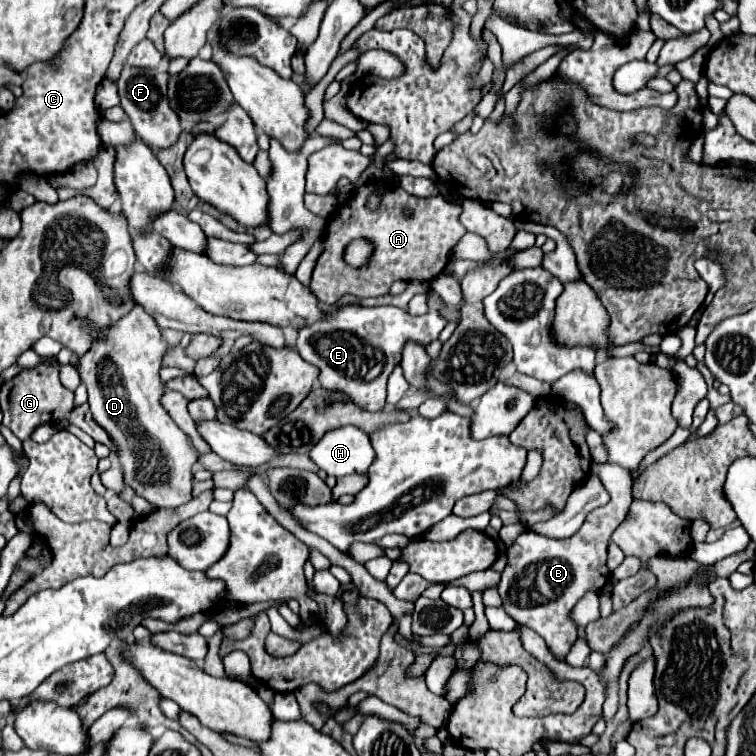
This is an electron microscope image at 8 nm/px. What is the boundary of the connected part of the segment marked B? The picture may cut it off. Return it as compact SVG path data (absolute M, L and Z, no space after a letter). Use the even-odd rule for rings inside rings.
M610 500L606 506L594 508L586 516L582 528L566 540L552 540L534 532L524 532L516 544L508 548L508 564L498 586L504 610L520 626L538 632L560 660L564 660L568 648L578 636L578 626L570 618L572 608L588 590L600 592L610 578L610 570L606 566L606 550L612 532L626 518L626 514L628 506L620 504L620 500Z

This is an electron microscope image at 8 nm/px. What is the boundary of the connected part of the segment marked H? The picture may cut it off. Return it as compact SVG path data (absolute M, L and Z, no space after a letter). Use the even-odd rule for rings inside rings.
M340 426L324 434L324 438L310 450L312 462L328 476L362 474L374 462L374 448L370 436L360 428Z

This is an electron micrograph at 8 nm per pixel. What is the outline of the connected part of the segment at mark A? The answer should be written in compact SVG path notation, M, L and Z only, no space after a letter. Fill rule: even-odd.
M366 182L360 188L356 188L352 198L346 200L328 218L324 250L316 260L316 270L312 272L312 282L310 282L314 296L328 306L332 306L344 294L352 294L356 298L388 294L388 288L394 280L410 282L410 280L436 278L446 268L452 248L466 234L466 228L458 220L458 216L462 214L460 204L448 202L442 196L416 198L406 190L402 190L398 184L390 186L390 182L382 186L384 192L378 210L366 208L368 196L374 194L378 182ZM404 208L410 208L414 216L408 218L402 212ZM356 238L364 238L372 242L374 248L370 260L360 268L352 268L350 264L344 262L346 246Z

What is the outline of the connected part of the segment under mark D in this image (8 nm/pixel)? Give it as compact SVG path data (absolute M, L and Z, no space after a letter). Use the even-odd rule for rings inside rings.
M136 306L128 316L124 316L124 320L120 320L120 324L112 324L108 332L96 332L96 338L102 340L96 340L88 354L80 358L78 374L88 388L88 404L94 420L108 432L116 446L116 456L124 470L124 482L156 508L176 508L190 502L194 480L192 466L198 462L198 450L160 404L164 384L158 376L158 370L168 344L162 340L156 320L144 308Z

